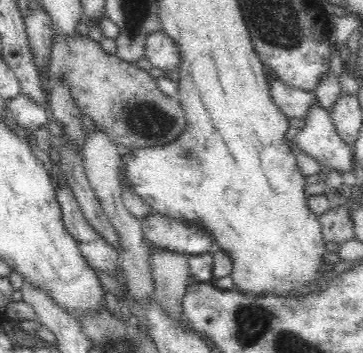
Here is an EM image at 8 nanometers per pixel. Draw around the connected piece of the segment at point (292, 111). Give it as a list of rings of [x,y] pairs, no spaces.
[[[264,66],[263,72],[265,72],[265,78],[269,82],[269,94],[271,94],[273,104],[289,118],[299,117],[299,119],[303,119],[309,111],[309,107],[316,101],[315,92],[287,85],[274,75],[267,66]]]

